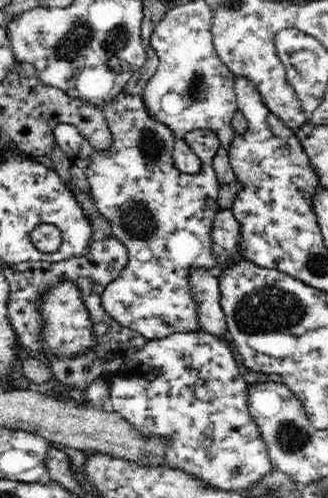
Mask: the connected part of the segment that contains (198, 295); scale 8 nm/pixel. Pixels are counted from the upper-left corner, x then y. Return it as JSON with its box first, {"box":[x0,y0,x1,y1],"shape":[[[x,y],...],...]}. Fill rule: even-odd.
{"box":[189,268,227,339],"shape":[[[191,268],[189,281],[193,299],[197,303],[199,331],[227,339],[226,316],[220,305],[221,289],[218,278],[204,268]]]}

